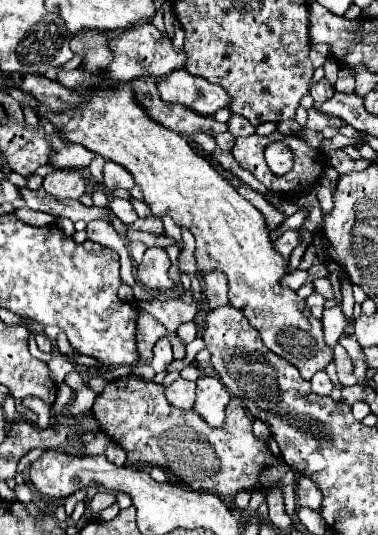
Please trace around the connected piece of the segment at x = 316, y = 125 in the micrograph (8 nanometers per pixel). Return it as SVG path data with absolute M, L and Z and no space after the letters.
M308 109L308 129L314 129L314 131L322 131L324 127L336 127L336 129L340 129L344 123L342 123L342 119L338 119L338 117L334 117L334 115L326 115L326 113L322 113L322 111L318 111L318 109Z

